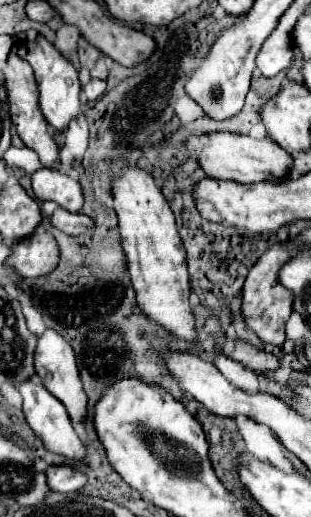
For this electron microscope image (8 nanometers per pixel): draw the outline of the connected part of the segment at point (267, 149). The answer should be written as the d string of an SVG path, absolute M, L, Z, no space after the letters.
M215 132L215 134L201 134L201 136L189 136L185 140L185 148L189 150L189 156L199 162L199 166L205 170L207 176L213 178L225 178L239 184L253 184L261 180L281 180L291 168L291 154L283 152L279 144L275 144L269 138L251 138L247 134L235 134L235 132Z

